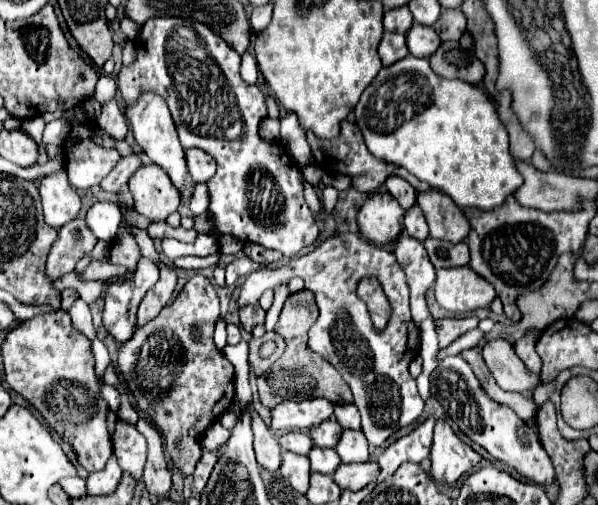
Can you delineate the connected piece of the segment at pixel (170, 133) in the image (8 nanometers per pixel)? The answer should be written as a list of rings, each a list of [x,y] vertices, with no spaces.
[[[142,94],[138,98],[138,102],[134,106],[126,106],[126,118],[130,122],[130,128],[132,128],[132,134],[136,138],[136,142],[140,144],[140,148],[146,152],[146,156],[158,164],[160,168],[166,170],[166,174],[170,176],[172,184],[182,190],[184,188],[184,180],[186,180],[186,174],[188,174],[188,168],[186,168],[186,158],[184,158],[184,148],[178,140],[178,134],[176,134],[176,126],[172,122],[172,116],[170,116],[170,110],[166,106],[166,102],[158,96],[158,94]]]

